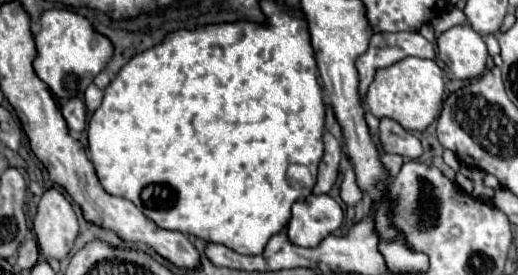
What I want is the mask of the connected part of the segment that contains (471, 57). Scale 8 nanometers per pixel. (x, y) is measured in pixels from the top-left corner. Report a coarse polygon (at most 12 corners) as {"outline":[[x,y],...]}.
{"outline":[[458,25],[438,37],[438,57],[456,79],[480,77],[482,35]]}

